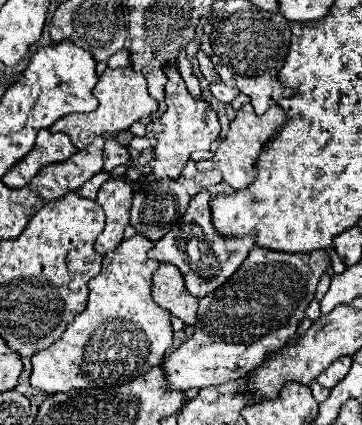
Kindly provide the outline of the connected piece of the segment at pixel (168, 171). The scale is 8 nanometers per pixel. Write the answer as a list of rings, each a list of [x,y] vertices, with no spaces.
[[[166,66],[166,76],[168,76],[168,82],[166,82],[168,110],[160,120],[148,124],[148,134],[158,140],[158,144],[154,148],[156,158],[150,162],[152,174],[156,178],[180,176],[180,172],[184,170],[190,154],[194,150],[210,150],[210,144],[220,134],[220,124],[218,124],[216,112],[212,110],[212,106],[206,100],[192,100],[192,96],[188,96],[186,84],[180,78],[178,68],[176,66]]]

